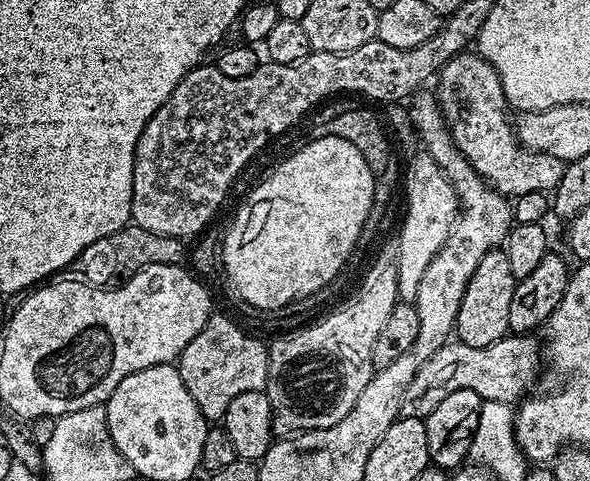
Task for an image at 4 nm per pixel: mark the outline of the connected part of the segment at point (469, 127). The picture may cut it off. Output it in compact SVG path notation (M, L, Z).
M477 53L456 55L444 64L437 76L437 83L438 110L446 120L452 141L485 183L507 197L537 191L553 192L564 173L566 163L543 151L523 147L512 122L512 115L510 119L511 112L508 110L502 82L489 61Z

